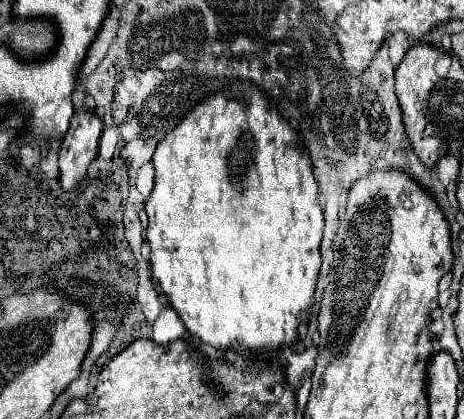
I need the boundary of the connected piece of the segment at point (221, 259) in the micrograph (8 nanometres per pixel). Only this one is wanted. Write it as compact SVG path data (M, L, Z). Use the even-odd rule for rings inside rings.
M245 81L243 85L249 85L253 89L253 99L249 105L245 105L243 99L235 99L229 91L211 93L203 97L191 109L183 121L157 145L153 153L153 167L155 167L155 185L153 191L145 203L145 211L149 215L149 227L147 227L147 239L151 245L151 277L153 283L161 287L161 291L167 295L171 307L179 313L183 319L187 331L201 339L201 343L211 345L215 349L249 349L249 351L263 351L263 349L275 349L281 345L291 345L299 337L299 327L305 323L305 319L311 315L313 305L313 293L315 283L321 267L321 255L319 245L323 237L323 213L317 201L317 183L313 179L313 165L309 159L309 153L297 145L297 133L291 131L289 123L277 113L277 109L269 107L269 101L263 95L263 89L251 81Z

